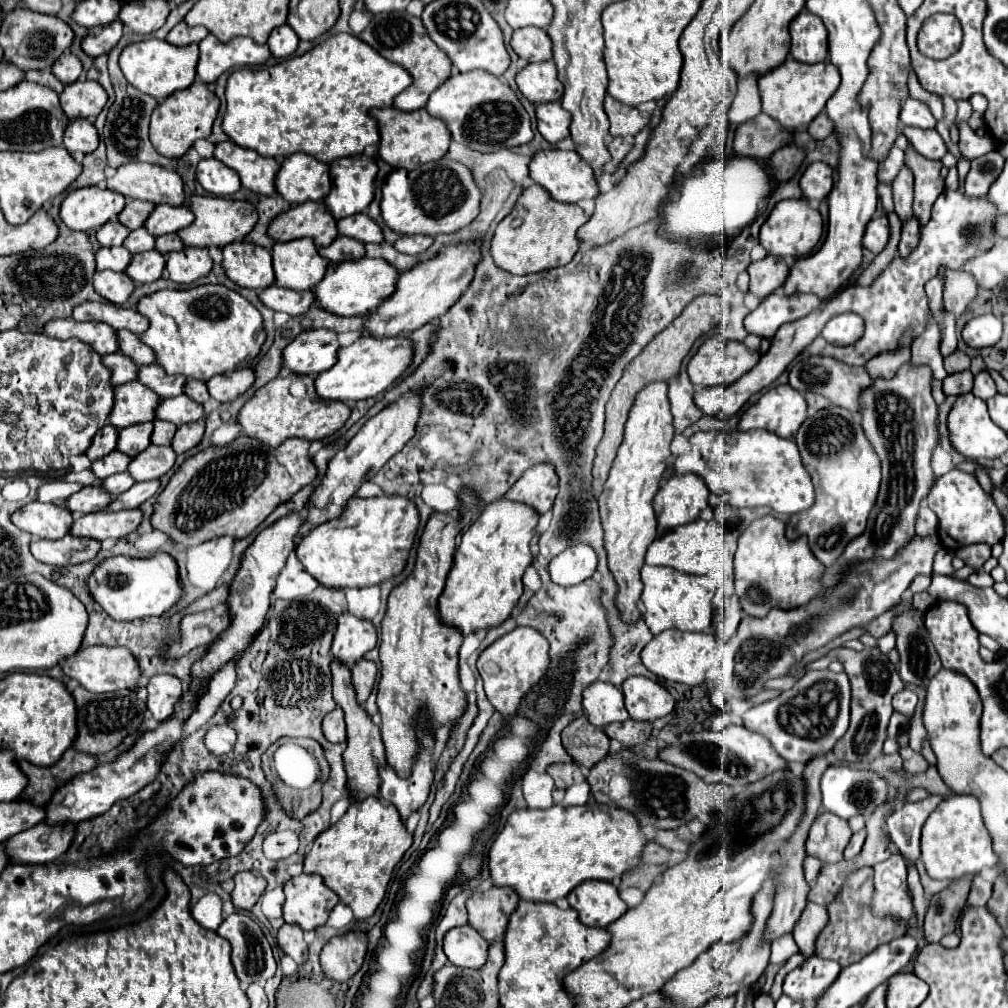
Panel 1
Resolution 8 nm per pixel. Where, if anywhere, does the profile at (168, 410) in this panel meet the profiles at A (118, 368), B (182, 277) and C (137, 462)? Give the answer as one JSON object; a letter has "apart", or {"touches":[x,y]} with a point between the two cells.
{"A":"apart","B":"apart","C":"apart"}

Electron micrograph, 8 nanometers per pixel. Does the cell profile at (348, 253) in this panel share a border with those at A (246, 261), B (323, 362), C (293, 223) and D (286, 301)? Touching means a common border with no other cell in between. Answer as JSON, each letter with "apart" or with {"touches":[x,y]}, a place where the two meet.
{"A":"apart","B":"apart","C":{"touches":[329,244]},"D":"apart"}

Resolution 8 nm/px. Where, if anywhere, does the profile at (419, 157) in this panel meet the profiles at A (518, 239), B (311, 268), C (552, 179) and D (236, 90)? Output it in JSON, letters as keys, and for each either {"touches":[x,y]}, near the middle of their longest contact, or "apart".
{"A":"apart","B":"apart","C":"apart","D":{"touches":[376,121]}}

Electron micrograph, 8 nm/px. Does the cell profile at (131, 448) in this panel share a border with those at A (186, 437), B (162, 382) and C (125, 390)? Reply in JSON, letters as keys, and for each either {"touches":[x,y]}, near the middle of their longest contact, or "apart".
{"A":"apart","B":"apart","C":{"touches":[135,423]}}

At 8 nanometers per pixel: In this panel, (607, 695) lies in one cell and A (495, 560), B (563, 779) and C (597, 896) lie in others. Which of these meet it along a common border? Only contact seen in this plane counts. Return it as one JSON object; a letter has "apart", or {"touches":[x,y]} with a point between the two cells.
{"A":"apart","B":"apart","C":"apart"}

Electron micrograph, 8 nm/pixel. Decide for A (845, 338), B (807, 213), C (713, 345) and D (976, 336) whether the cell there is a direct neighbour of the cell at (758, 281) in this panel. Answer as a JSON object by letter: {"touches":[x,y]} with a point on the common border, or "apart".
{"A":"apart","B":{"touches":[776,255]},"C":"apart","D":"apart"}

